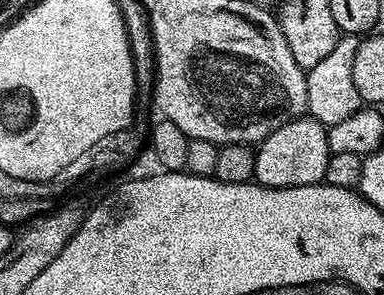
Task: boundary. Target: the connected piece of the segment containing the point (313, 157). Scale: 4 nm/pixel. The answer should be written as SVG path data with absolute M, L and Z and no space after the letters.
M310 116L294 118L281 124L281 128L277 128L268 138L258 143L255 150L254 181L269 188L312 186L323 181L331 156L327 127Z

